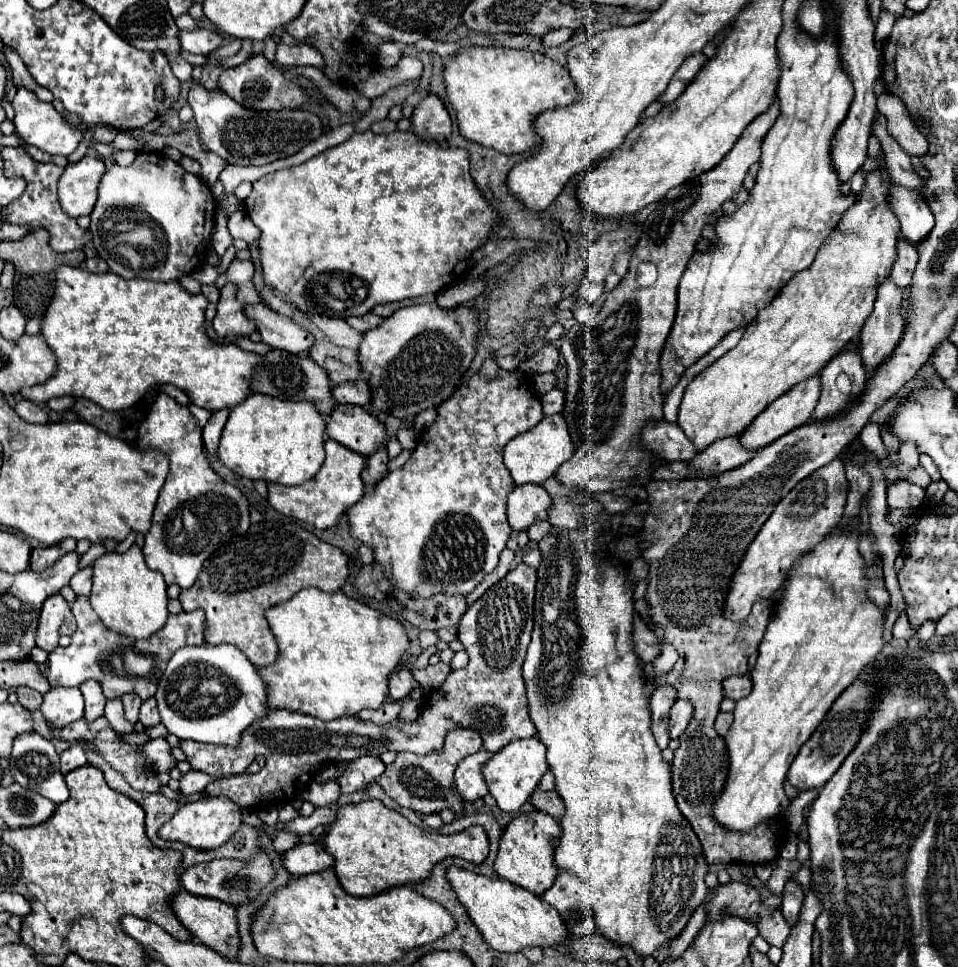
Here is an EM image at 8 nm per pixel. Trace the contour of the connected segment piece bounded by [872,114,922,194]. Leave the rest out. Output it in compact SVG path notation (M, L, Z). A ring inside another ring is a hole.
M882 114L876 116L874 120L874 128L872 128L874 136L880 140L882 144L882 154L884 154L884 170L886 176L892 184L902 184L906 188L912 188L916 192L922 194L922 178L918 178L912 170L910 164L910 156L906 152L902 152L902 148L898 146L898 142L894 142L894 138L888 134L886 130L886 118Z

